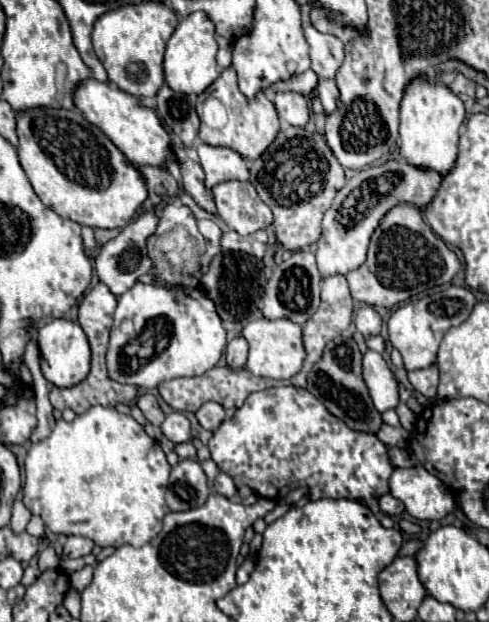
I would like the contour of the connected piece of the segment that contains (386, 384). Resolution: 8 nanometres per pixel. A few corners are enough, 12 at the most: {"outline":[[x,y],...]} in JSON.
{"outline":[[364,353],[364,381],[380,413],[396,409],[398,381],[384,357]]}

